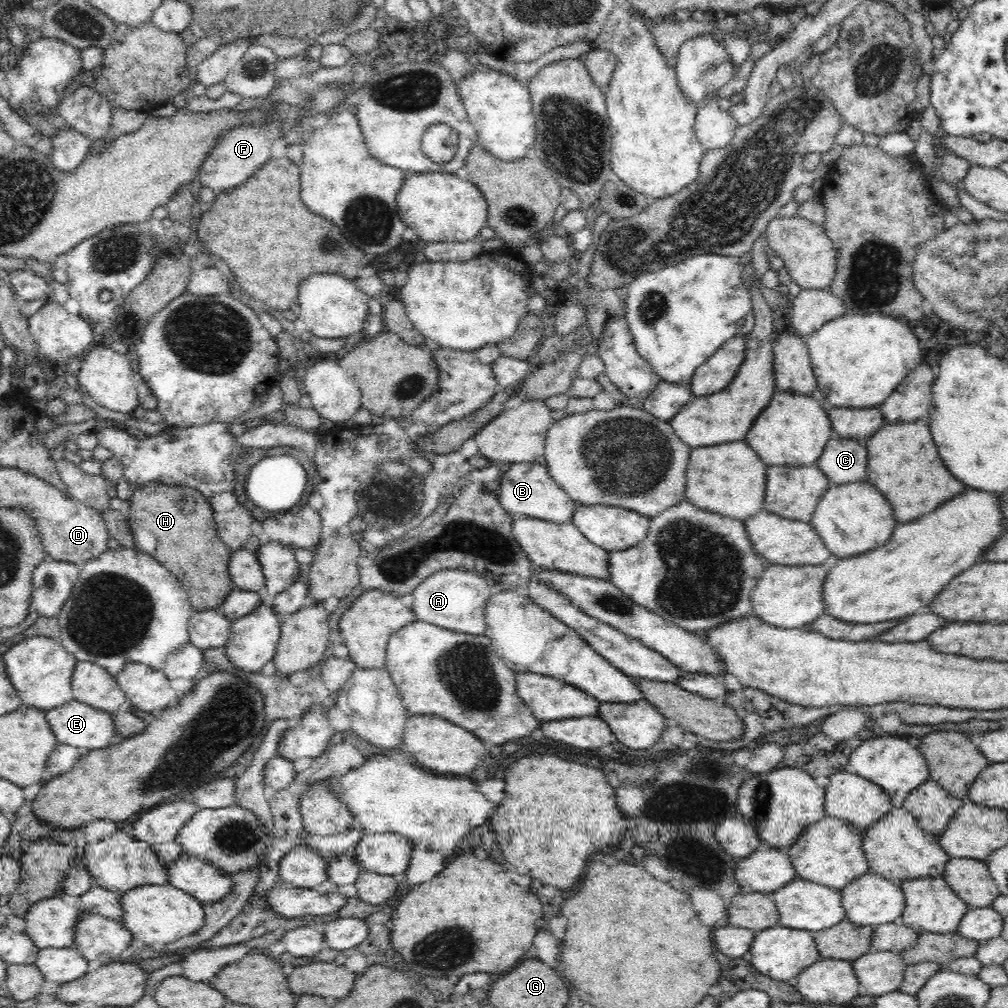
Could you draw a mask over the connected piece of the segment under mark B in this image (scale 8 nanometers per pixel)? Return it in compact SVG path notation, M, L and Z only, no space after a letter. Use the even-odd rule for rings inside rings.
M535 462L511 464L500 476L497 497L502 508L516 517L522 515L556 523L570 521L577 505L549 475L548 468Z

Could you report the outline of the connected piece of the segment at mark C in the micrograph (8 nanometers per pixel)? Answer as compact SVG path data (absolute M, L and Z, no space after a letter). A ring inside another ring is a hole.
M833 435L821 455L816 464L832 485L865 480L868 455L864 441Z

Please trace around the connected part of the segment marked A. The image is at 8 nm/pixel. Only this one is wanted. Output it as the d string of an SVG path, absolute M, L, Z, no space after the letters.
M444 570L436 572L428 580L418 584L411 594L414 596L411 609L414 610L418 620L449 631L469 635L485 634L485 610L491 595L490 584L484 577L462 570Z

